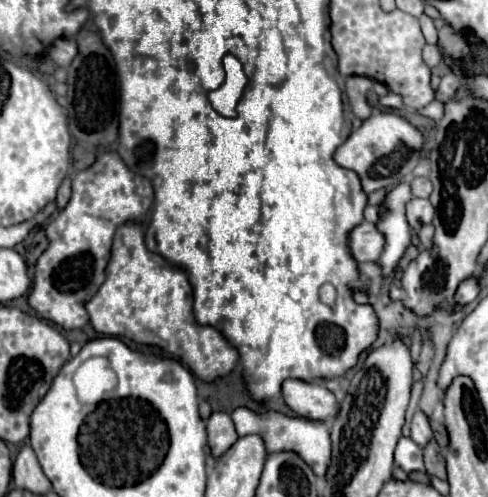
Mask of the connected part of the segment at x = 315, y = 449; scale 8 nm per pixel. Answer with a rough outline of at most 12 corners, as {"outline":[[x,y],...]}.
{"outline":[[280,411],[232,413],[238,435],[258,433],[268,453],[294,451],[326,477],[330,433],[324,421]]}

